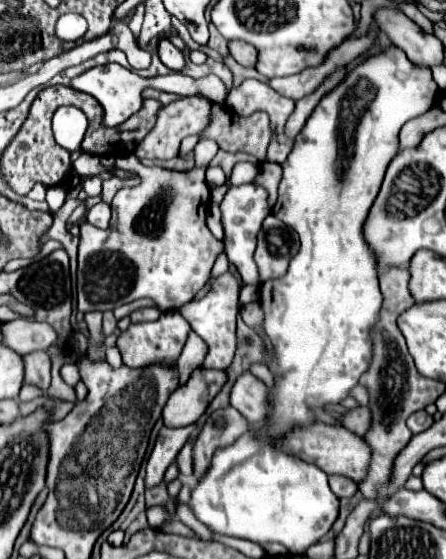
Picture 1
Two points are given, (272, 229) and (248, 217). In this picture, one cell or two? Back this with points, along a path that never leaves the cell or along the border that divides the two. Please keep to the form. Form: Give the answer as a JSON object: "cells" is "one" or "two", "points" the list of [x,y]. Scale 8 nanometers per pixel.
{"cells":"two","points":[[259,284],[257,264],[254,262],[253,255],[263,221],[267,215],[270,215],[271,211]]}

